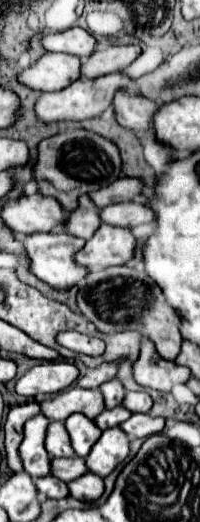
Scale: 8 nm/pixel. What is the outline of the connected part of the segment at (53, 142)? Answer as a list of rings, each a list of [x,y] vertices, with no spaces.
[[[73,129],[43,139],[39,143],[39,161],[33,173],[39,183],[39,191],[43,195],[55,197],[67,211],[73,211],[79,195],[97,191],[99,187],[107,187],[123,177],[117,145],[93,131],[83,129]]]

